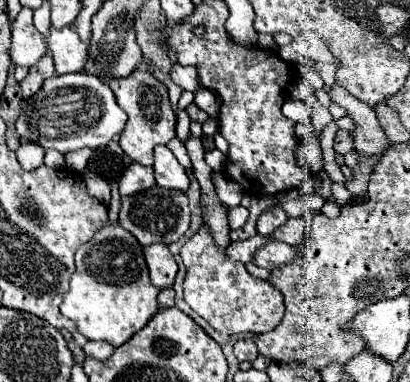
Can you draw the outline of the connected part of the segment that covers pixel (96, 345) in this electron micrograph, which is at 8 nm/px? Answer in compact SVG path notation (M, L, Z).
M87 341L83 345L83 351L87 357L93 357L93 359L107 359L111 353L113 353L113 347L105 341Z

